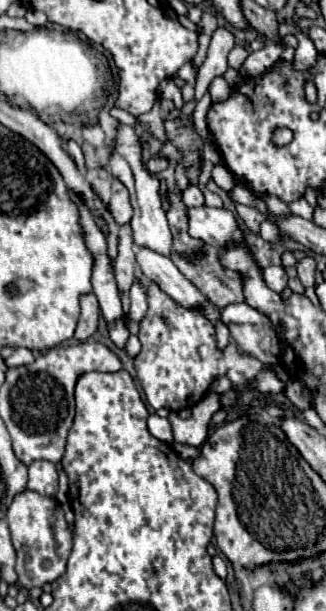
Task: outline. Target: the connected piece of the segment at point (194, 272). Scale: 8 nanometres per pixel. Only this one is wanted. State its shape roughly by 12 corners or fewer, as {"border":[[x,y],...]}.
{"border":[[185,204],[167,210],[173,264],[215,306],[243,302],[241,278],[219,250],[187,234]]}

